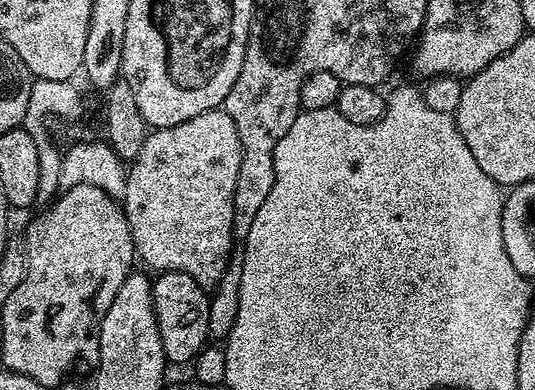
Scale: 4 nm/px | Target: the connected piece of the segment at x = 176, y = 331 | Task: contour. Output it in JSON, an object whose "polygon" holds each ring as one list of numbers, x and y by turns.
{"polygon":[[164,270,154,279,151,291,157,316,157,328,161,332,161,348,168,363,194,363,196,356,208,345,211,329,209,328,208,291,193,276,176,270]]}

